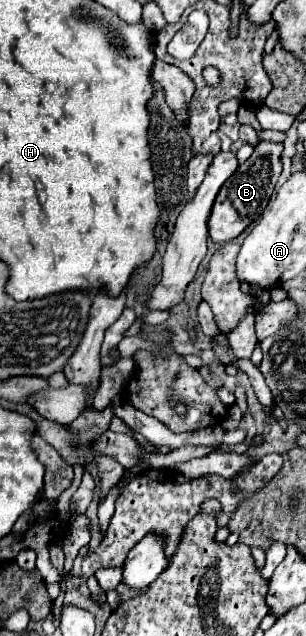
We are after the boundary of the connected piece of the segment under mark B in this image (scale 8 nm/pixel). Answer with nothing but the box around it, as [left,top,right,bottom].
[208,142,284,244]

